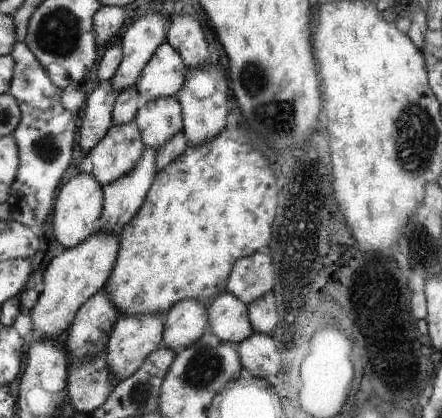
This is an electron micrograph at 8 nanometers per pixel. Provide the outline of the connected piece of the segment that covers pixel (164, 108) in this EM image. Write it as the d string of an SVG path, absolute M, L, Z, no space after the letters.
M159 97L142 103L134 122L141 132L142 144L155 151L184 131L181 104L175 97Z

